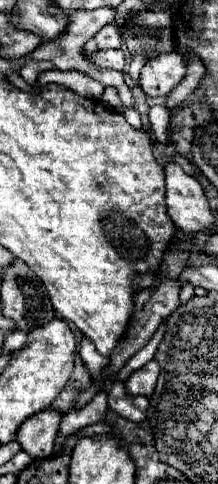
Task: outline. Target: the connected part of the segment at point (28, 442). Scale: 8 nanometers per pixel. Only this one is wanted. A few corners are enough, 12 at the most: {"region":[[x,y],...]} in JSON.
{"region":[[47,408],[19,426],[33,460],[51,456],[63,412]]}

